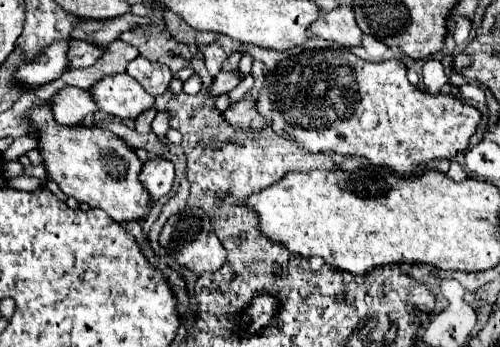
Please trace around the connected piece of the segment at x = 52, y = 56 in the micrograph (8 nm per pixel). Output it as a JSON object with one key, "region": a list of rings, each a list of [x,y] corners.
{"region":[[[54,43],[46,55],[34,59],[34,63],[22,63],[18,69],[18,83],[24,87],[40,87],[58,79],[66,71],[66,43]]]}

